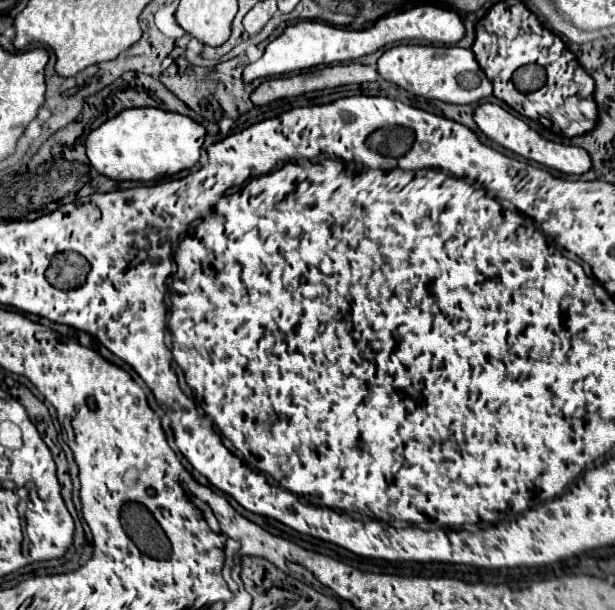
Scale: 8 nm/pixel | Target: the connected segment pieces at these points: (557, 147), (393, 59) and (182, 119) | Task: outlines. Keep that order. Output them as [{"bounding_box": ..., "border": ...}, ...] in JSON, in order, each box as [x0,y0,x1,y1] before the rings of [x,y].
[{"bounding_box":[473,103,591,175],"border":[[[483,103],[473,111],[473,121],[477,123],[477,127],[495,143],[503,145],[505,149],[513,151],[515,155],[521,155],[525,159],[537,161],[541,165],[547,165],[551,169],[557,169],[561,173],[567,175],[583,175],[585,171],[591,169],[591,157],[585,149],[575,147],[575,145],[563,145],[563,143],[555,143],[555,141],[547,141],[543,139],[537,131],[533,131],[525,121],[521,121],[519,117],[511,115],[509,111],[505,111],[503,107],[495,105],[495,103]]]},{"bounding_box":[377,45,493,105],"border":[[[395,45],[385,49],[377,61],[377,71],[383,79],[401,89],[425,97],[439,99],[453,105],[467,105],[481,101],[493,93],[491,81],[481,71],[471,49],[463,47],[433,47],[433,45]]]},{"bounding_box":[85,107,205,181],"border":[[[153,107],[125,109],[101,127],[93,129],[85,141],[87,157],[101,175],[115,181],[151,181],[161,175],[175,175],[191,169],[201,155],[205,129],[187,115]]]}]

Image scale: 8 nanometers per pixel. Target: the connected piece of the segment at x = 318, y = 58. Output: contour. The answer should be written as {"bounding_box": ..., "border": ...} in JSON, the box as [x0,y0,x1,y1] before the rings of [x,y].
{"bounding_box":[243,5,465,83],"border":[[[419,5],[397,15],[381,17],[375,21],[373,27],[365,31],[349,31],[349,29],[341,29],[341,27],[319,23],[319,21],[303,21],[303,23],[289,25],[283,31],[283,35],[279,35],[265,47],[263,55],[257,61],[249,63],[243,69],[243,83],[251,83],[253,79],[259,79],[259,77],[277,77],[277,75],[309,69],[315,65],[353,61],[377,51],[379,47],[385,47],[397,41],[411,40],[435,45],[455,45],[463,39],[463,35],[465,35],[465,27],[459,15],[455,11],[433,7],[433,5]]]}

